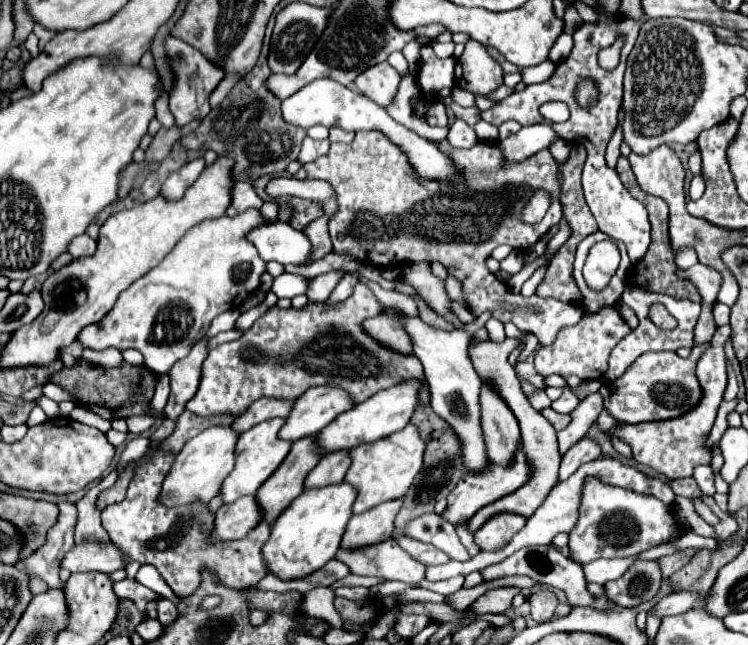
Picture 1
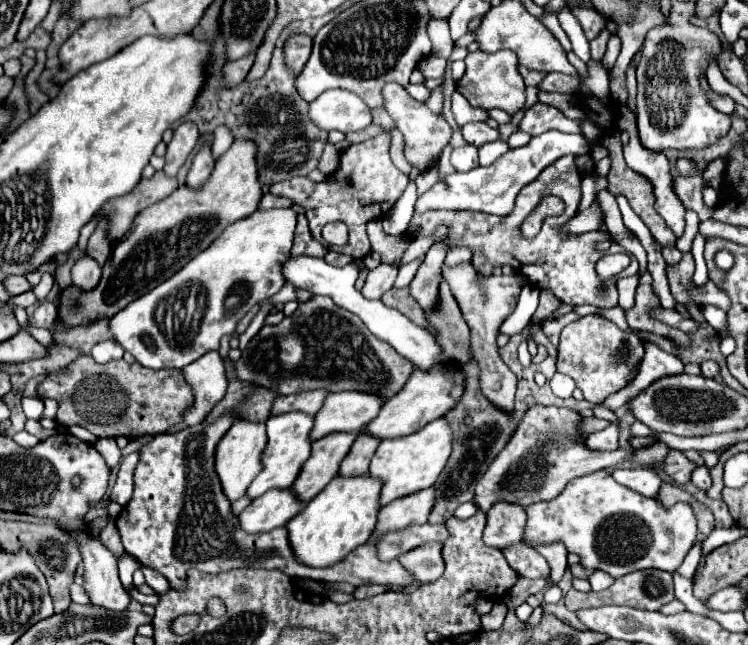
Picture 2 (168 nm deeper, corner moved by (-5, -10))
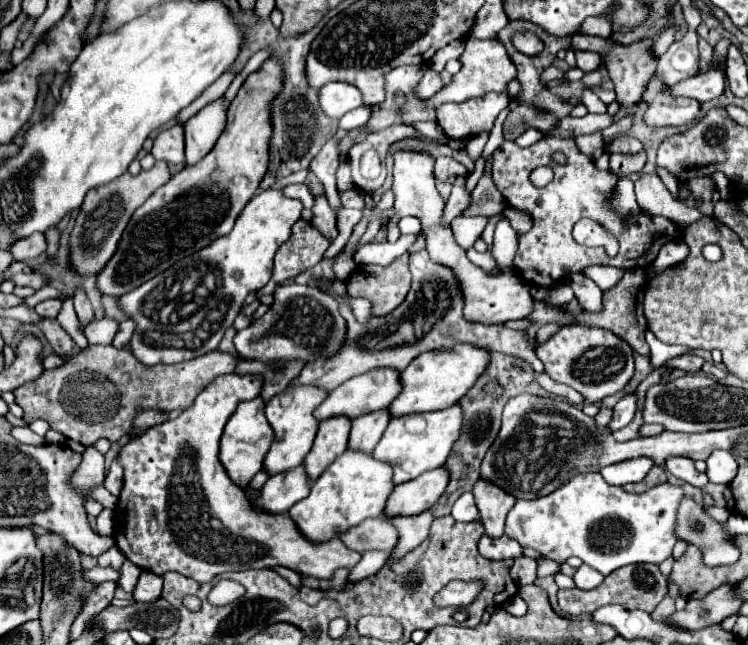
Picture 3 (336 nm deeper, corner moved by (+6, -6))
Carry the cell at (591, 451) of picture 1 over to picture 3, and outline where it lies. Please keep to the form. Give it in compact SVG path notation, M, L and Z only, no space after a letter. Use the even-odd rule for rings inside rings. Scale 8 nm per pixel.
M635 392L625 394L625 396L615 404L615 408L613 408L613 420L609 422L609 428L615 432L615 430L627 426L627 424L633 420L635 410L637 410L637 396L635 396Z

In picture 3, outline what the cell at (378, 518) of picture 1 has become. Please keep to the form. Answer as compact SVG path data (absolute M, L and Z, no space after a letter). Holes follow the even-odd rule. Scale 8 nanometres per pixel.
M445 466L429 470L415 480L397 484L387 500L385 514L389 516L421 514L439 500L447 484L449 484L449 470Z

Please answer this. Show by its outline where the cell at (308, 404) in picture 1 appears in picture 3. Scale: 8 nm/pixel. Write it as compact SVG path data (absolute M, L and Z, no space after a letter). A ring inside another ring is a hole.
M381 368L381 370L369 370L369 374L361 374L357 378L349 378L337 390L331 390L327 400L315 410L315 418L325 420L331 416L347 416L347 418L357 418L361 414L389 408L389 404L401 394L401 378L399 370L393 368Z

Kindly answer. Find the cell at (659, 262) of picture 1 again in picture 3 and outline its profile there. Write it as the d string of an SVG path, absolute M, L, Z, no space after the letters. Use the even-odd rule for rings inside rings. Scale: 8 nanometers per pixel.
M641 150L641 154L611 154L609 164L609 170L617 176L641 172L645 166L645 150Z

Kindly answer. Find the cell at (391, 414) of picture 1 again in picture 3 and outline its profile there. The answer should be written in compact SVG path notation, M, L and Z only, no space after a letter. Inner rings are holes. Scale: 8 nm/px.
M465 344L453 346L453 350L431 350L417 356L401 372L403 392L391 402L389 412L393 416L405 416L413 412L431 412L453 406L467 394L467 390L485 372L489 360L491 360L489 350L481 350L479 346L465 346Z

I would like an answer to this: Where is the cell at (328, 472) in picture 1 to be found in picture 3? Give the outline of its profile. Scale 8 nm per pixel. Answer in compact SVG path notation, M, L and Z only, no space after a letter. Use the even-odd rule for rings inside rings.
M387 408L369 412L361 418L355 418L353 426L351 426L351 436L349 436L349 448L373 452L373 448L377 446L377 442L383 436L389 420L391 420L391 414Z

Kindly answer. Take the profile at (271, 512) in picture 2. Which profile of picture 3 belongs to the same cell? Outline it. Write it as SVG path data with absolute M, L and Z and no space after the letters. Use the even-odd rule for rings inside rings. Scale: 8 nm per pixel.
M305 468L287 470L285 474L271 476L261 490L261 508L271 514L287 512L295 502L303 500L311 492L311 480L305 474Z

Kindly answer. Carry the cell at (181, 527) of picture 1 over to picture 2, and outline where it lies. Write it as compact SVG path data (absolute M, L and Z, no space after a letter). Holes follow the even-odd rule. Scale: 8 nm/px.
M224 414L214 424L198 424L198 428L188 426L176 434L158 434L146 446L142 446L140 462L134 472L134 496L116 518L118 534L122 538L124 550L130 556L134 556L142 566L148 566L164 574L170 586L176 590L184 590L188 580L188 570L194 566L210 574L220 574L234 568L266 568L266 570L280 570L288 574L290 578L310 578L318 582L350 582L352 586L362 586L362 584L408 586L414 580L412 574L408 574L408 570L404 570L404 566L400 566L398 560L380 562L380 558L376 558L376 546L368 542L352 550L342 562L334 566L310 568L296 562L296 558L292 556L286 528L274 528L270 532L256 534L256 536L246 534L238 526L238 518L230 512L230 502L222 494L220 482L214 472L214 448L218 440L226 434L226 430L232 426L232 420L234 420L232 414Z

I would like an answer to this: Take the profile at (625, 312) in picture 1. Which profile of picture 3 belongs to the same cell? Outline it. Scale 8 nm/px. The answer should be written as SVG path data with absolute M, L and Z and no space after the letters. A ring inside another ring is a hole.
M587 266L585 268L585 276L591 278L601 290L613 288L623 278L623 274L625 270L613 268L613 266Z

